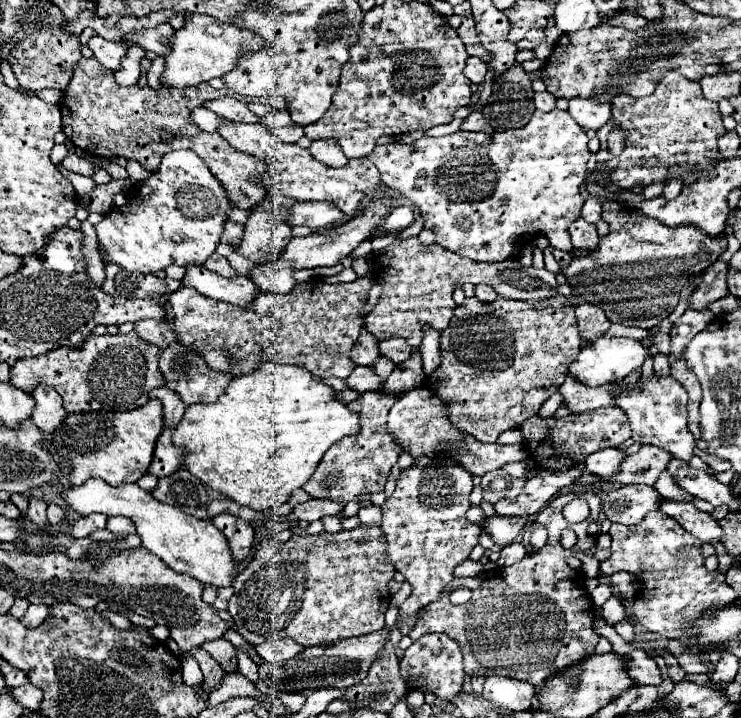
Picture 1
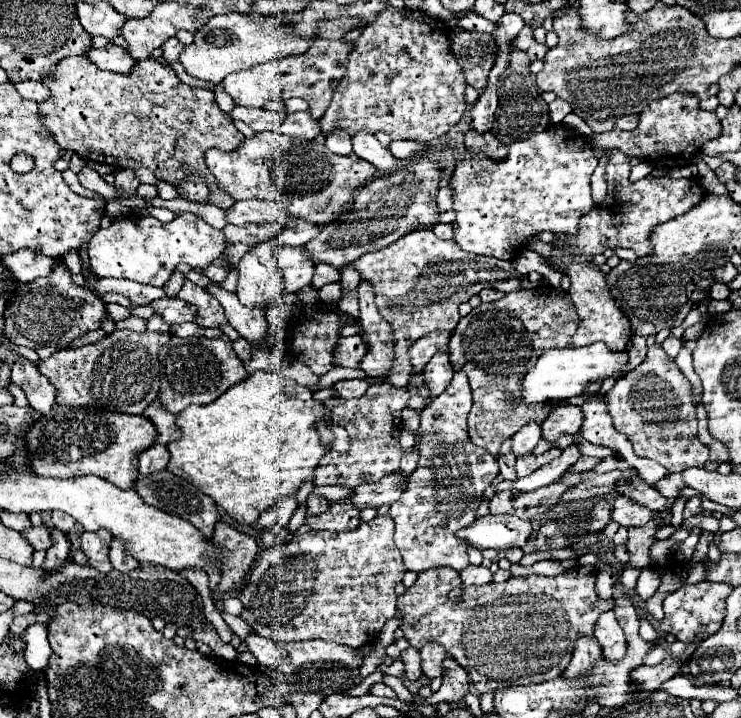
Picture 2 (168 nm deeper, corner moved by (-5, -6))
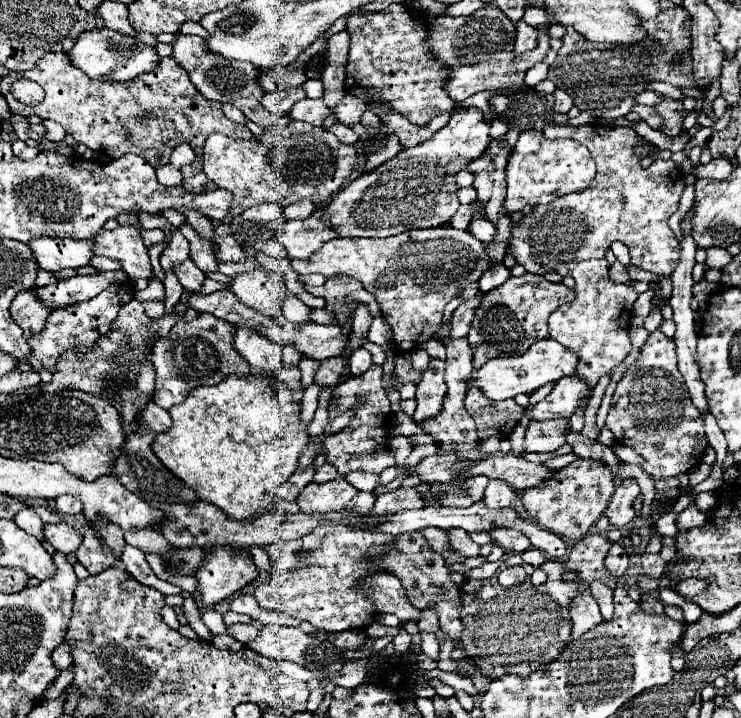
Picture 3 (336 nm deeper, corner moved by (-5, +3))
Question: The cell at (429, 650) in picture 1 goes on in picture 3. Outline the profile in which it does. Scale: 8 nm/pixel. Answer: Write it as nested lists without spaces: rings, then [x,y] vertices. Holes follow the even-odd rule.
[[[430,608],[422,610],[422,616],[418,620],[418,628],[420,628],[420,632],[432,632],[432,634],[436,634],[440,630],[438,628],[438,616],[436,616],[436,612],[432,612]]]

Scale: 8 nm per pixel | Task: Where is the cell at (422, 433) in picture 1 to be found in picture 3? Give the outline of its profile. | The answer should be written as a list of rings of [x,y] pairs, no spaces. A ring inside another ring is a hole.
[[[566,376],[558,380],[558,384],[554,384],[552,392],[544,400],[532,406],[530,422],[572,416],[578,406],[578,400],[590,398],[590,394],[592,392],[586,388],[586,384],[582,384],[582,380],[578,380],[578,376]]]

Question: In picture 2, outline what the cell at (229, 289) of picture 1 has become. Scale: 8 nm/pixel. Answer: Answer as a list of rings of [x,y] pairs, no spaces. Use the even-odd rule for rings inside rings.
[[[212,285],[206,291],[220,301],[222,309],[226,311],[228,323],[240,333],[240,337],[244,337],[246,341],[250,341],[256,347],[264,345],[268,323],[266,323],[262,309],[246,309],[238,301],[236,293],[230,293],[230,291],[222,289],[220,285]]]

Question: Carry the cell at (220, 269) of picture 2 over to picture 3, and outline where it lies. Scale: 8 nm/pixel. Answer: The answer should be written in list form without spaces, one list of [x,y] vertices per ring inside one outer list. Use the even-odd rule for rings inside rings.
[[[190,228],[188,234],[184,234],[186,240],[190,242],[190,258],[202,272],[216,272],[218,270],[218,260],[214,256],[214,244],[212,240],[198,240],[194,228]]]

